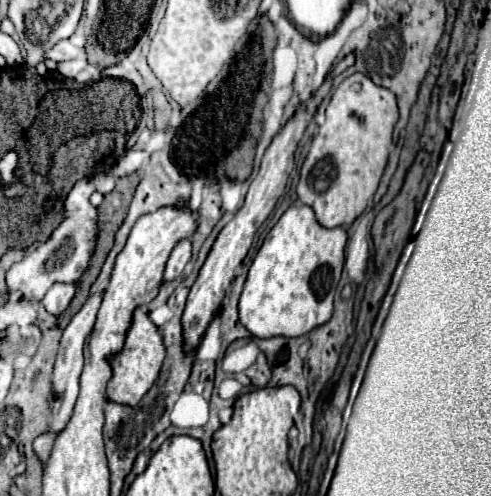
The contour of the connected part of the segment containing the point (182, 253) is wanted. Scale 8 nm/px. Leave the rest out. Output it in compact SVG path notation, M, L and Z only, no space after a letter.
M184 238L184 240L180 240L180 242L174 246L174 250L172 250L172 254L170 254L168 262L166 262L164 280L176 280L176 278L182 274L184 266L188 264L190 256L192 256L190 240L188 240L188 238Z

